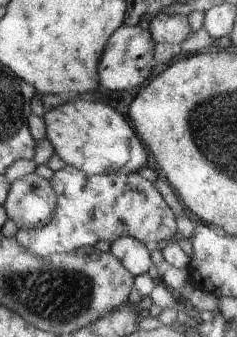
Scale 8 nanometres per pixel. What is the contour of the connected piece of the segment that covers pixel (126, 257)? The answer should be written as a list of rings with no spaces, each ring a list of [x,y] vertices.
[[[130,237],[118,238],[110,246],[111,254],[133,277],[149,273],[153,267],[149,247]]]

